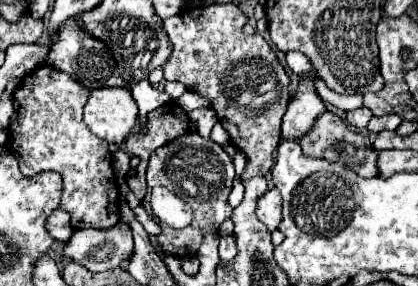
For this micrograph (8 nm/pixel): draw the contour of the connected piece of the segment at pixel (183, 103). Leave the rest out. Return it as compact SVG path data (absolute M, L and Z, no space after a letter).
M186 91L186 93L180 97L178 105L184 109L184 113L190 113L190 111L194 111L194 109L198 109L198 107L208 107L210 103L208 103L208 99L204 99L204 97L196 95L196 93Z

